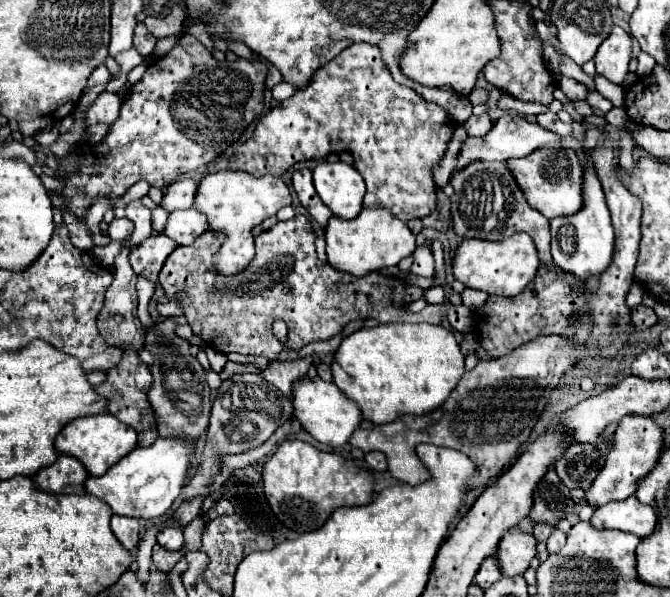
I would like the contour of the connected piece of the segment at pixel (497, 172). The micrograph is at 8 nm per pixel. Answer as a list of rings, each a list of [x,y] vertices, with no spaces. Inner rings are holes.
[[[504,161],[470,163],[466,169],[456,173],[456,177],[452,179],[452,187],[454,195],[450,197],[450,213],[452,213],[452,229],[456,235],[498,241],[514,233],[528,233],[542,261],[544,263],[550,261],[550,221],[528,205],[524,193],[516,185]]]

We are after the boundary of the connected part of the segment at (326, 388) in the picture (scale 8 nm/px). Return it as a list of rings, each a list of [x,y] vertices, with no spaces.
[[[302,377],[296,385],[292,385],[292,403],[294,417],[300,421],[302,429],[308,431],[316,441],[330,447],[342,447],[344,443],[348,443],[350,435],[358,429],[362,419],[358,405],[344,397],[344,393],[334,383],[326,383],[320,377]]]

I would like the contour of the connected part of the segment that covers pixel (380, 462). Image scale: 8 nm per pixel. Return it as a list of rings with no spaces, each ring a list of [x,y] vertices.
[[[372,451],[372,453],[366,453],[366,463],[376,469],[376,471],[386,471],[388,469],[388,463],[386,463],[386,455],[380,453],[380,451]]]

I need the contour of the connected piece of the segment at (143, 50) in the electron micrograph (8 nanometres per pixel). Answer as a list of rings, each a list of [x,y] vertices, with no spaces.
[[[138,23],[136,29],[134,29],[134,47],[138,49],[138,53],[140,53],[142,57],[148,57],[148,55],[152,55],[154,45],[156,45],[154,35],[146,29],[144,23]]]

